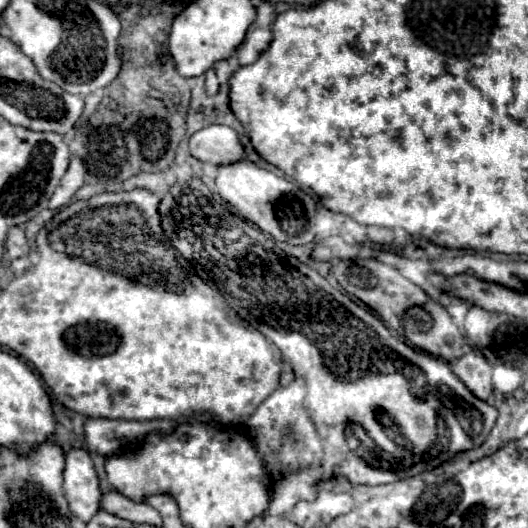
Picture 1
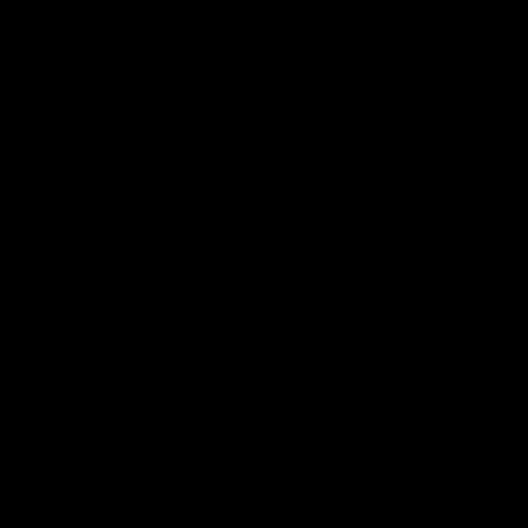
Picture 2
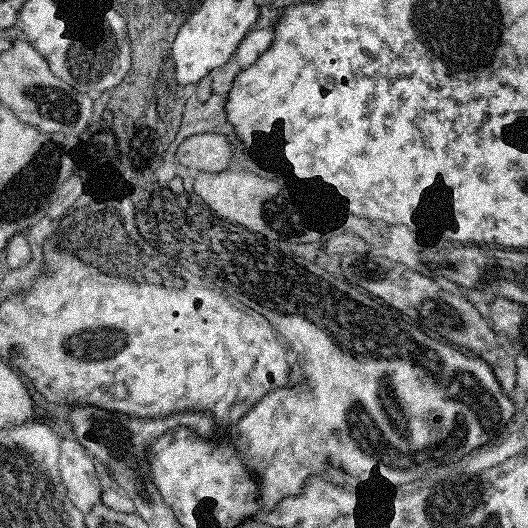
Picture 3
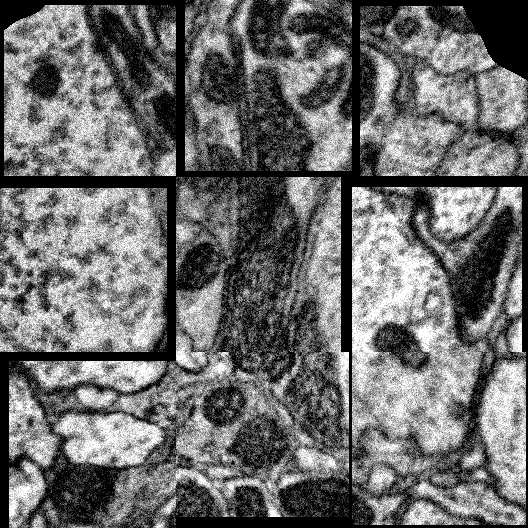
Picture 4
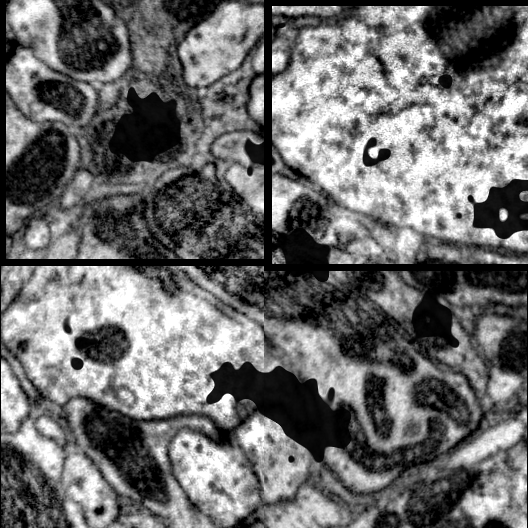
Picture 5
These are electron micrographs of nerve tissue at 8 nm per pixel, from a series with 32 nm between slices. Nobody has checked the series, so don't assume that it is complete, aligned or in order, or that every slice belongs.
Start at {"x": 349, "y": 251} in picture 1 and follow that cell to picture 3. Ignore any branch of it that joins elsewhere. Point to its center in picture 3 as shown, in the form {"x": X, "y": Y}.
{"x": 342, "y": 244}

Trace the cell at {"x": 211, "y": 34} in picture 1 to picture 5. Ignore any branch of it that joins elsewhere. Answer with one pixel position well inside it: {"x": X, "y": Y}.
{"x": 218, "y": 47}

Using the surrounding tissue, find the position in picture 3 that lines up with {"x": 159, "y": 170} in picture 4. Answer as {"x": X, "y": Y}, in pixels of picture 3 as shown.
{"x": 403, "y": 231}

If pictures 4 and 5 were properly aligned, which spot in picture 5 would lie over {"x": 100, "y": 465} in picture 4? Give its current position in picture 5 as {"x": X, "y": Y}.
{"x": 200, "y": 21}

